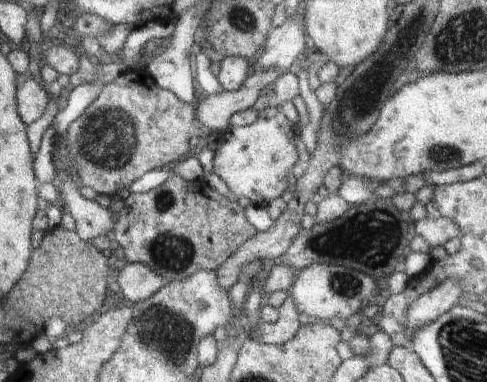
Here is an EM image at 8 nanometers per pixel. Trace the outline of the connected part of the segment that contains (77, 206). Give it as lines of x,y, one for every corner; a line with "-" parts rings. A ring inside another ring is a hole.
58,168
58,180
55,183
60,192
60,206
65,212
70,213
76,223
75,231
86,241
108,235
112,236
115,213
100,206
95,200
86,202
86,197
80,196
76,184
72,184
71,176

